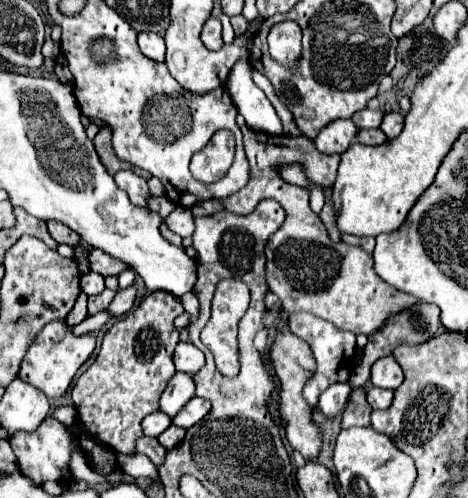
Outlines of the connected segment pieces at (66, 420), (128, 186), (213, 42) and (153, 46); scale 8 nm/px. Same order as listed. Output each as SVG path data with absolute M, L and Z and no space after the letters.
M64 405L64 407L56 407L52 417L64 425L74 425L76 423L76 409L72 405Z
M118 171L118 173L114 175L114 179L116 179L118 187L128 193L132 205L148 207L150 191L148 191L148 183L146 183L144 177L136 175L134 171Z
M208 19L202 33L200 33L200 39L204 43L204 47L208 47L210 51L216 51L222 47L222 25L218 19Z
M140 33L138 35L138 47L142 51L142 55L146 55L152 61L164 61L164 53L166 53L166 45L164 39L158 33Z

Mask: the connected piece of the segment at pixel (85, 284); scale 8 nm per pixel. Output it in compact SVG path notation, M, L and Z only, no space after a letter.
M86 273L82 275L82 291L86 295L100 295L104 291L104 277L98 273Z

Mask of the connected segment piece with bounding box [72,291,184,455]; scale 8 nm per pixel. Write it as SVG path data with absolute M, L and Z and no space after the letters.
M166 291L150 293L132 313L112 325L96 361L78 377L76 387L72 389L78 419L100 443L126 455L134 451L136 439L142 437L142 419L158 411L158 399L176 373L172 363L172 353L178 345L174 319L182 311L184 307L174 295L168 295Z

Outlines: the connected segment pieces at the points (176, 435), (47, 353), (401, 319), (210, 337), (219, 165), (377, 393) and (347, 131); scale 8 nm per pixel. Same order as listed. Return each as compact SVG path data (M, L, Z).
M170 425L170 427L158 437L158 441L160 441L162 447L166 447L166 449L170 451L170 449L174 449L174 447L184 439L184 435L186 435L186 429L176 429L174 425Z
M52 321L38 333L34 343L30 345L20 367L20 379L42 389L46 397L62 397L68 391L82 363L92 355L94 343L96 343L94 335L74 337L72 329L64 321Z
M416 305L408 311L402 311L398 313L396 317L390 317L386 321L386 325L382 329L378 329L376 333L370 335L370 341L364 349L364 359L362 359L362 365L360 367L354 367L352 375L350 375L350 385L356 389L356 387L362 387L368 379L370 379L370 367L382 359L382 357L388 357L392 355L392 351L398 347L398 345L420 345L428 339L432 339L440 329L440 309L436 305Z
M236 279L220 281L214 293L214 301L212 301L212 317L202 329L202 343L212 351L218 371L226 377L236 377L240 371L240 349L238 349L238 339L236 339L236 325L244 317L248 303L250 303L250 293L248 293L246 283L236 281Z
M218 131L210 143L192 157L190 171L202 183L214 183L226 175L234 161L234 135L232 131Z
M370 387L370 391L368 391L368 403L372 409L388 409L392 399L394 399L394 391L390 391L390 389Z
M338 119L328 127L324 127L320 135L314 139L314 143L316 143L316 149L326 155L332 155L332 153L340 155L356 141L356 135L358 135L358 127L350 119Z

